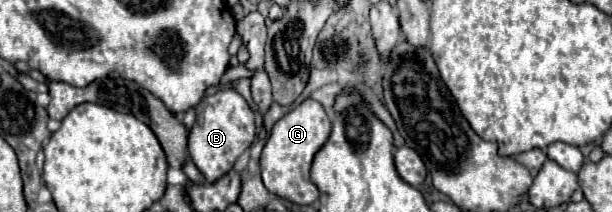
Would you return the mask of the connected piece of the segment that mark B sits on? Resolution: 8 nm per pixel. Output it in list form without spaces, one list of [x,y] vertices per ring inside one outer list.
[[[223,90],[205,96],[195,110],[197,110],[197,122],[189,134],[187,150],[197,170],[203,174],[205,182],[213,184],[233,168],[235,160],[255,140],[255,114],[251,106],[245,102],[245,98],[235,90]]]

